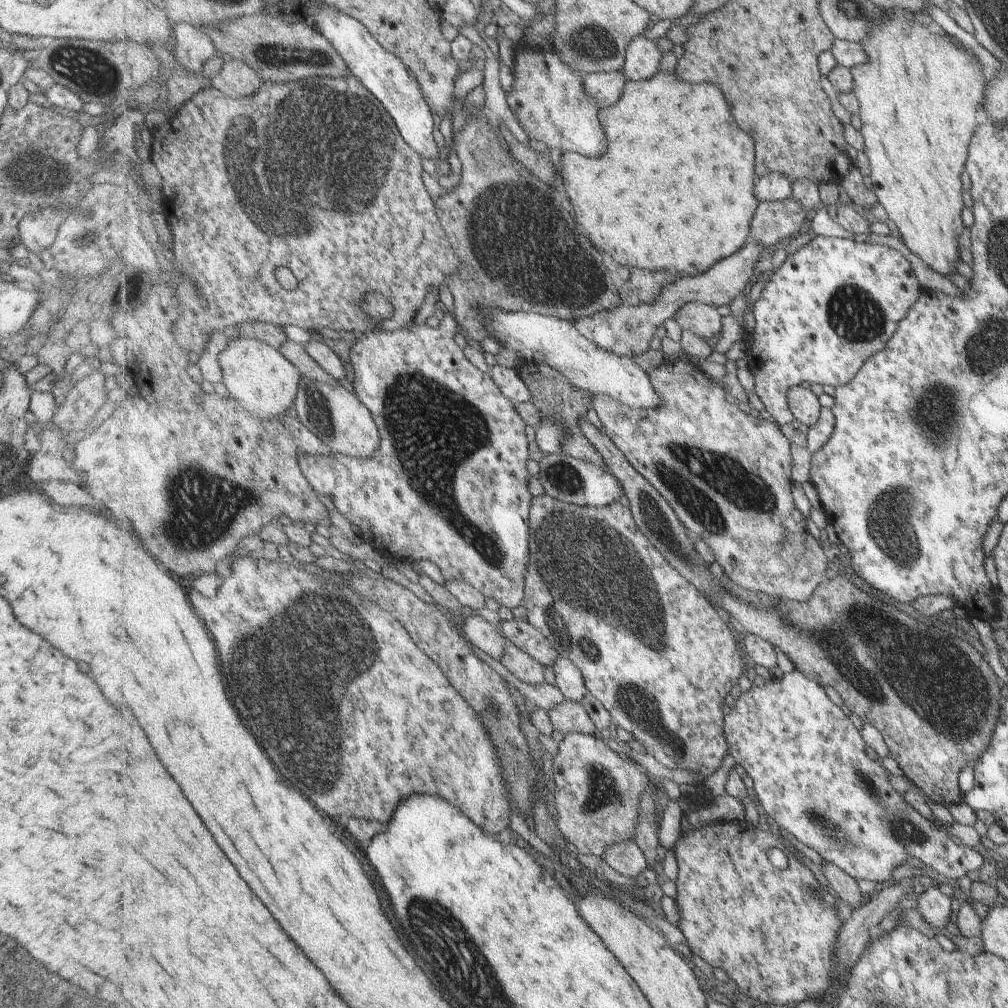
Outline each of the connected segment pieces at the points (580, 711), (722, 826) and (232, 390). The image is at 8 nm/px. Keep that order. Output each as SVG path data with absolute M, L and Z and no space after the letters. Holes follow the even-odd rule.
M563 700L551 710L548 710L554 728L561 730L563 734L582 732L587 734L597 734L599 729L584 704L579 701Z
M731 821L708 824L705 827L689 833L685 837L680 835L677 842L675 842L675 855L677 856L677 864L679 866L679 873L676 880L678 884L678 897L675 899L680 912L679 929L685 936L693 954L699 955L712 967L719 966L719 968L725 970L725 972L729 974L729 977L737 983L741 992L753 999L758 999L762 1004L795 1005L809 997L824 999L827 972L830 972L830 986L833 988L832 971L830 970L830 966L832 965L832 948L841 924L840 918L846 909L841 902L830 895L826 882L823 880L823 877L821 877L817 866L812 865L807 858L803 858L803 854L799 854L793 846L789 847L783 838L778 836L777 839L775 837L773 834L769 834L768 831L763 832L763 830L759 830L758 827L752 828L747 824L742 825ZM771 848L779 848L787 852L788 861L785 869L780 870L777 866L771 864L771 860L769 860L769 856L767 856L767 852L769 852Z
M238 337L228 342L219 360L229 396L236 398L244 409L256 417L272 419L285 416L287 408L293 406L303 374L278 348L259 340Z

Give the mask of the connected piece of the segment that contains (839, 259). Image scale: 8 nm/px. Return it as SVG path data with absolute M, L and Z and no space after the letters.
M815 235L788 255L752 306L756 323L753 335L748 339L742 333L740 341L755 378L754 390L774 421L783 426L795 420L786 398L788 391L803 380L817 380L833 387L849 382L867 357L886 347L923 289L919 278L915 278L915 270L911 270L911 258L885 244Z

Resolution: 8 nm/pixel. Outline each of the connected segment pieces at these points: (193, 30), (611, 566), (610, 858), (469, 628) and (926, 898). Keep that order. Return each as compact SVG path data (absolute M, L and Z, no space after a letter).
M188 23L175 25L171 52L183 69L203 70L204 64L217 54L212 38L203 30Z
M539 496L533 502L531 517L533 525L533 544L530 545L530 565L527 573L526 596L521 602L525 610L525 621L532 624L539 632L549 639L553 646L559 650L561 656L569 657L582 671L585 679L585 688L610 710L615 724L629 732L633 738L641 742L647 752L657 762L676 771L694 771L702 780L697 782L699 790L706 791L703 785L705 778L713 776L721 766L725 756L730 752L726 737L725 700L739 684L743 676L743 661L737 650L737 642L733 638L731 628L723 613L715 610L700 593L700 590L686 579L664 556L661 551L643 534L634 514L629 506L623 506L615 501L610 505L593 507L588 505L573 505L556 501L551 496Z
M635 841L612 845L604 860L618 873L634 879L647 868L647 860L645 860L641 848L635 844Z
M472 613L462 625L473 645L501 662L507 646L507 638L489 620L485 620L481 614Z
M932 886L918 895L915 909L936 932L937 928L939 930L943 927L947 928L950 904L951 900L942 894L936 886Z

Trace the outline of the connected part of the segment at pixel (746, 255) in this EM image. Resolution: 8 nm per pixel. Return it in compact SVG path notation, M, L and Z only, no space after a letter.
M750 238L737 254L719 261L706 273L698 274L697 277L679 278L675 283L661 286L661 292L649 304L639 306L621 304L612 309L581 316L571 323L578 332L607 351L616 352L626 357L643 354L651 348L651 342L655 338L655 328L659 328L667 320L674 319L679 309L685 304L699 301L714 307L725 306L725 304L731 304L739 294L746 293L750 286L753 268L755 268L757 261L761 260L759 256L761 256L761 252L763 253L763 249L765 251L765 248L755 239Z

